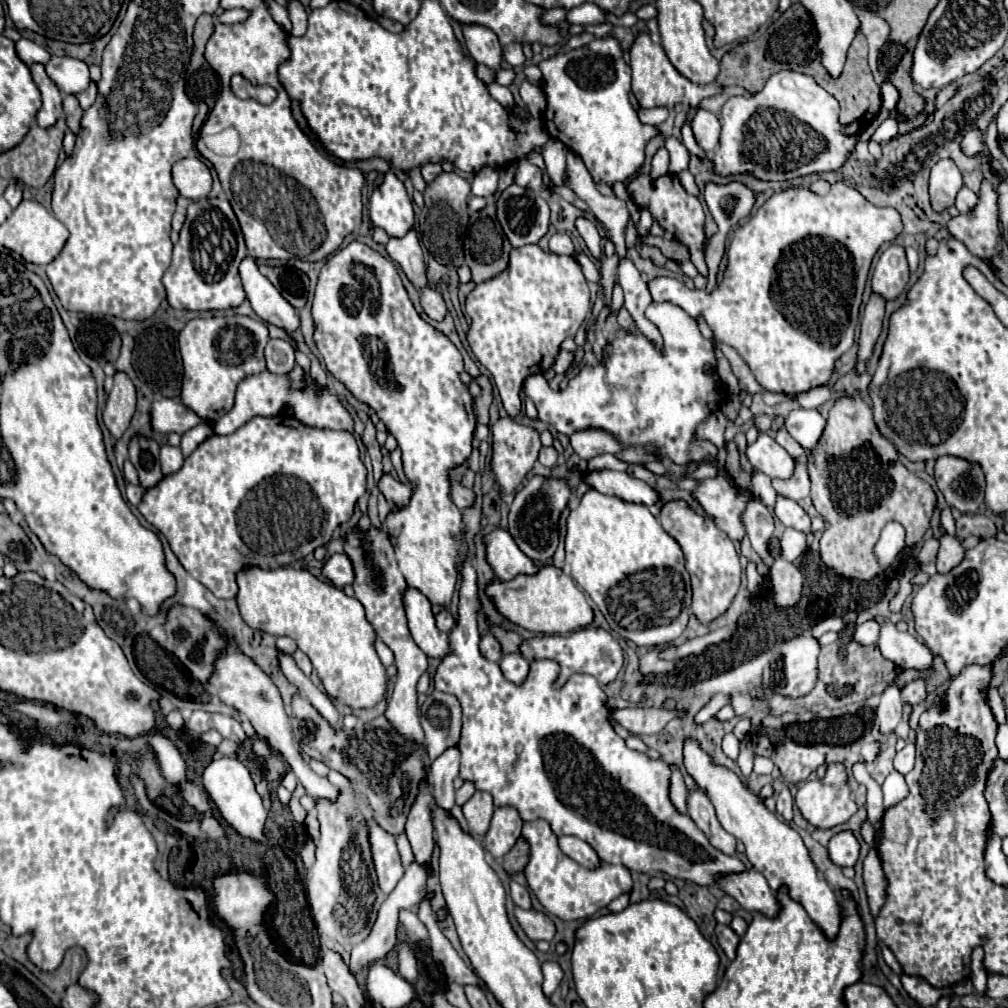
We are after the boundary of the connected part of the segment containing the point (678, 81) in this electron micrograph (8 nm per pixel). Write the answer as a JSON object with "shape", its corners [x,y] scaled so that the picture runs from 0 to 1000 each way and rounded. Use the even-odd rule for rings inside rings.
{"shape":[[[633,33],[627,47],[625,47],[625,66],[627,66],[627,92],[631,94],[635,106],[669,106],[671,102],[694,102],[698,96],[706,96],[714,92],[714,86],[708,84],[690,84],[685,78],[681,78],[677,72],[671,70],[671,66],[661,57],[659,49],[655,45],[649,45],[643,33]]]}

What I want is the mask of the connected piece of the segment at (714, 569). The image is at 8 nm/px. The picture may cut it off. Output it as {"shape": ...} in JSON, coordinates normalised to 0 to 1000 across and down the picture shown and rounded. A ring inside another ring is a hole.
{"shape":[[[677,495],[657,499],[653,515],[655,515],[657,525],[665,533],[669,533],[673,537],[673,541],[677,543],[677,547],[679,547],[681,564],[687,572],[687,588],[688,588],[687,604],[688,604],[688,610],[696,618],[702,618],[702,616],[710,614],[712,610],[716,610],[722,604],[722,600],[726,598],[726,594],[728,594],[728,590],[734,582],[736,561],[734,561],[728,539],[724,537],[724,533],[718,527],[714,527],[710,523],[706,513],[692,511]]]}

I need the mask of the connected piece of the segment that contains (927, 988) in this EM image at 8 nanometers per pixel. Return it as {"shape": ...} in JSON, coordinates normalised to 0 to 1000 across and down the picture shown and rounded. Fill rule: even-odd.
{"shape":[[[895,965],[893,971],[895,971],[895,977],[897,977],[899,985],[901,985],[907,993],[911,993],[915,999],[923,999],[923,997],[927,997],[935,987],[942,985],[942,983],[938,983],[938,981],[935,983],[935,981],[925,979],[925,977],[923,977],[919,971],[915,971],[915,969],[903,969],[903,967]]]}

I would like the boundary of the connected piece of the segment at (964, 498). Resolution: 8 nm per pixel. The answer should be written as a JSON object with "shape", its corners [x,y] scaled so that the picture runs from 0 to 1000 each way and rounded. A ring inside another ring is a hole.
{"shape":[[[933,453],[927,461],[929,483],[944,505],[968,509],[976,497],[976,469],[972,461],[950,453]]]}

